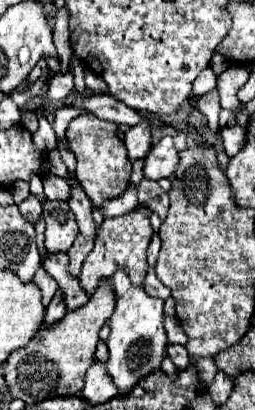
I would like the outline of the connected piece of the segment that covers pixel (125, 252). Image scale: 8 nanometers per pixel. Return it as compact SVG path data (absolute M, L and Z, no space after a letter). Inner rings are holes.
M140 204L136 210L114 216L114 218L104 218L102 226L98 228L94 250L86 256L82 272L78 276L82 288L90 294L98 286L100 278L110 278L116 268L126 268L132 284L142 284L146 270L148 270L148 260L146 260L146 248L152 238L152 226L150 226L150 208L146 204Z

